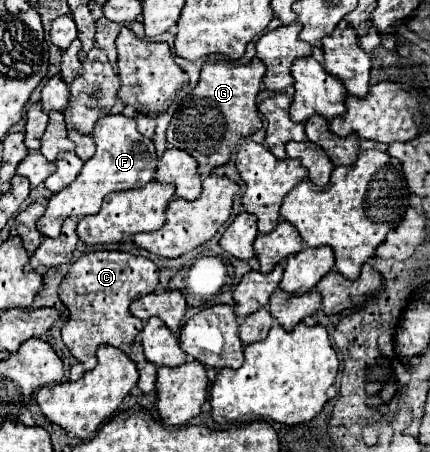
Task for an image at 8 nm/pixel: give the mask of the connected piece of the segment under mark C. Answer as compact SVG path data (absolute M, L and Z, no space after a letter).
M98 250L84 254L70 266L70 272L64 276L58 288L58 296L70 312L68 322L62 326L62 340L86 370L92 370L96 366L96 348L100 344L120 348L122 344L130 344L140 334L144 322L134 318L128 306L132 304L132 300L154 292L156 284L156 264L128 252Z

